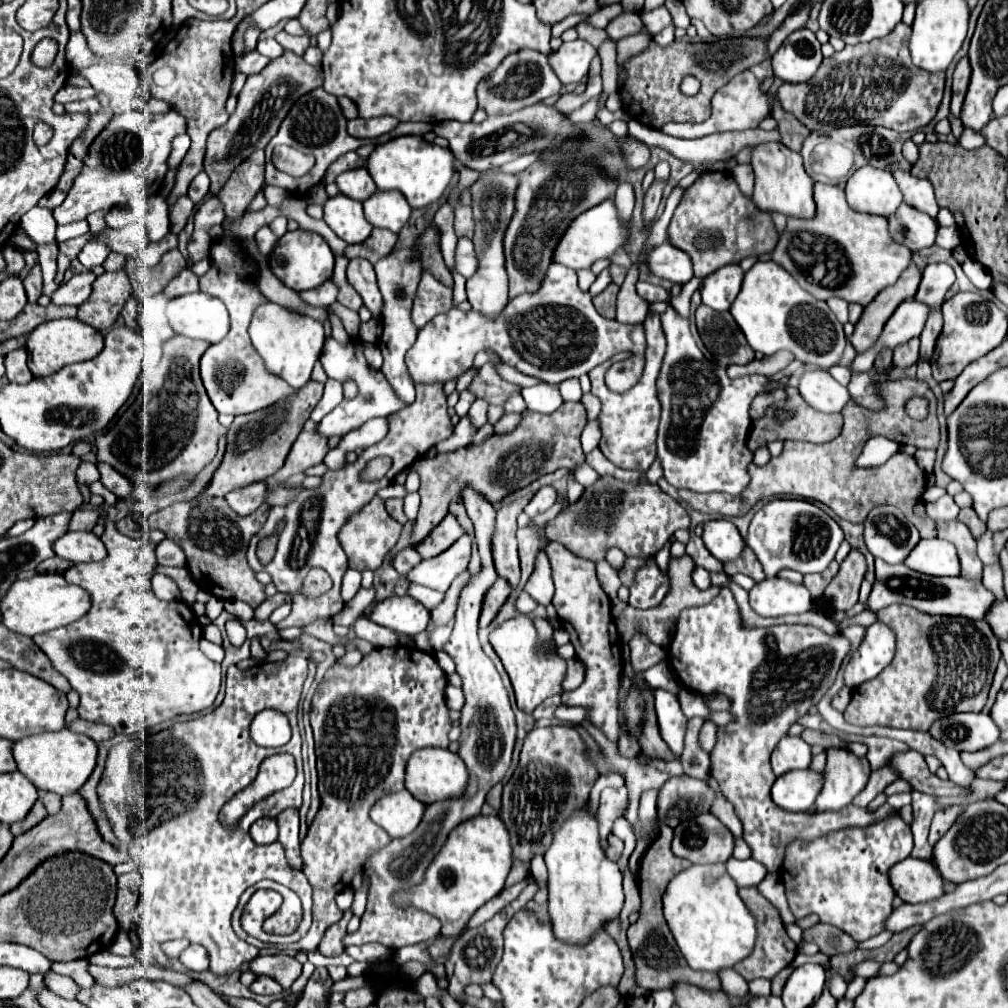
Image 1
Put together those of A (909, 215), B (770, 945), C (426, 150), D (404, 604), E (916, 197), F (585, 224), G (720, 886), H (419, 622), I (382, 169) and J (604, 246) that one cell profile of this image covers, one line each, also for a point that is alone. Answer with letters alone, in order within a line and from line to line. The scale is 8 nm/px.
A
B
C I
D H
E
F J
G

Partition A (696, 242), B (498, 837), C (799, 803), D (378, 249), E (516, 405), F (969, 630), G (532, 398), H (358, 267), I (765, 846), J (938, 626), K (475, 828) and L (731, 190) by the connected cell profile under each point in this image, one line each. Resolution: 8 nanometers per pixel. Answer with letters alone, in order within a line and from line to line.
A L
B K
C
D
E
F J
G
H
I

